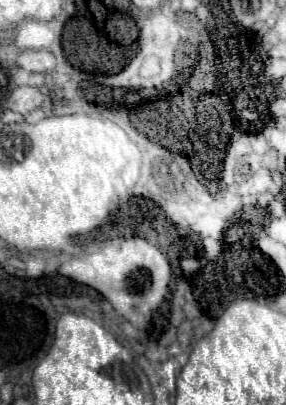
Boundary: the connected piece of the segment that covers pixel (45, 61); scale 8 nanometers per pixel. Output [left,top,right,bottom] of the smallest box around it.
[17,50,57,72]

